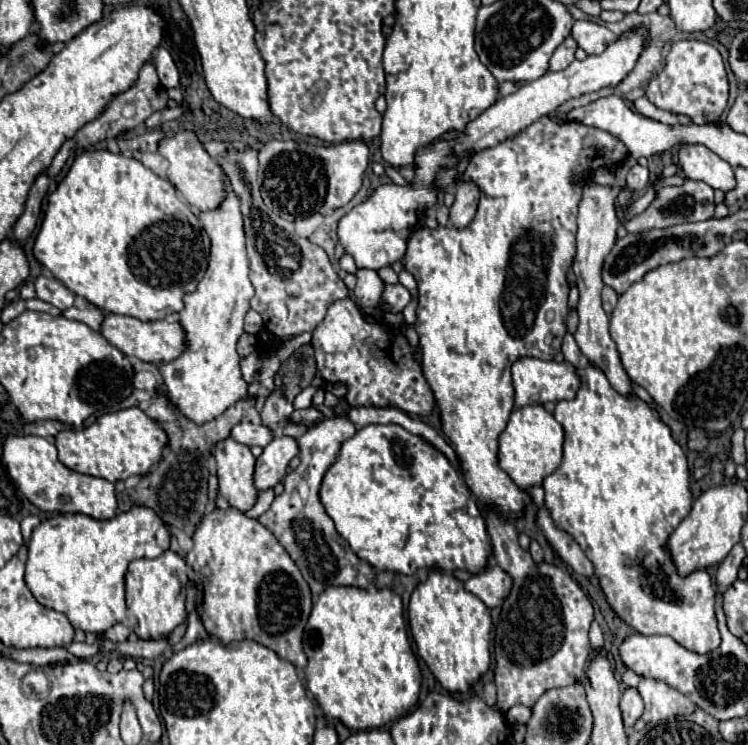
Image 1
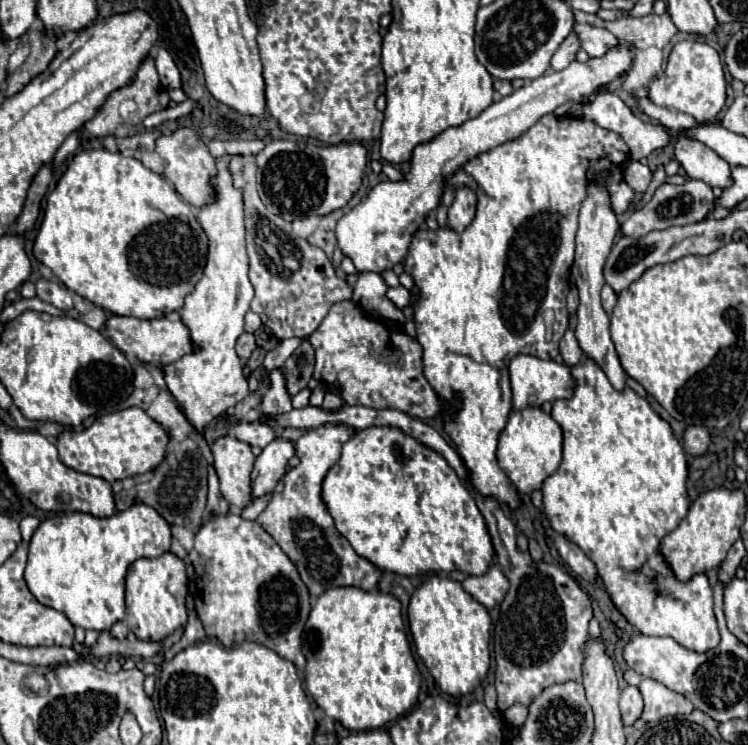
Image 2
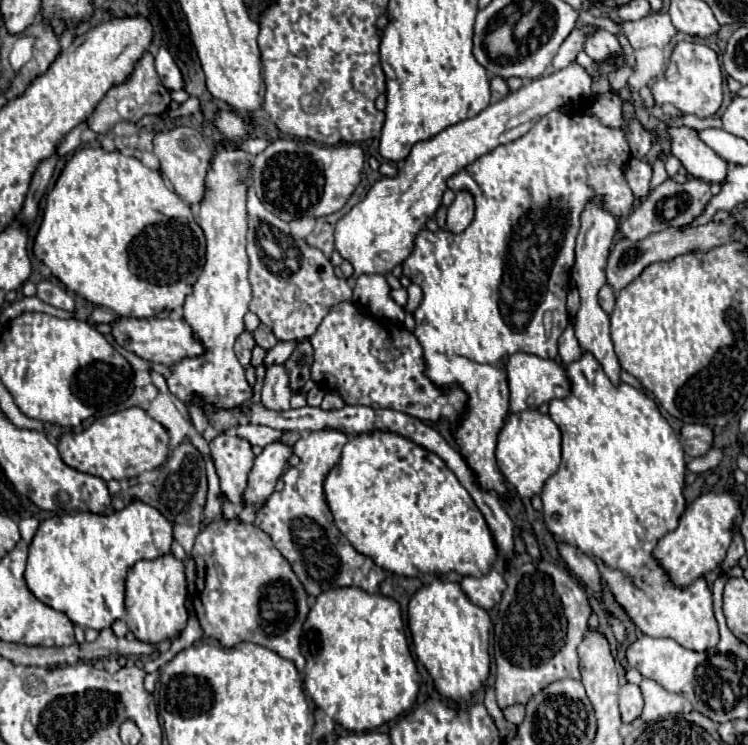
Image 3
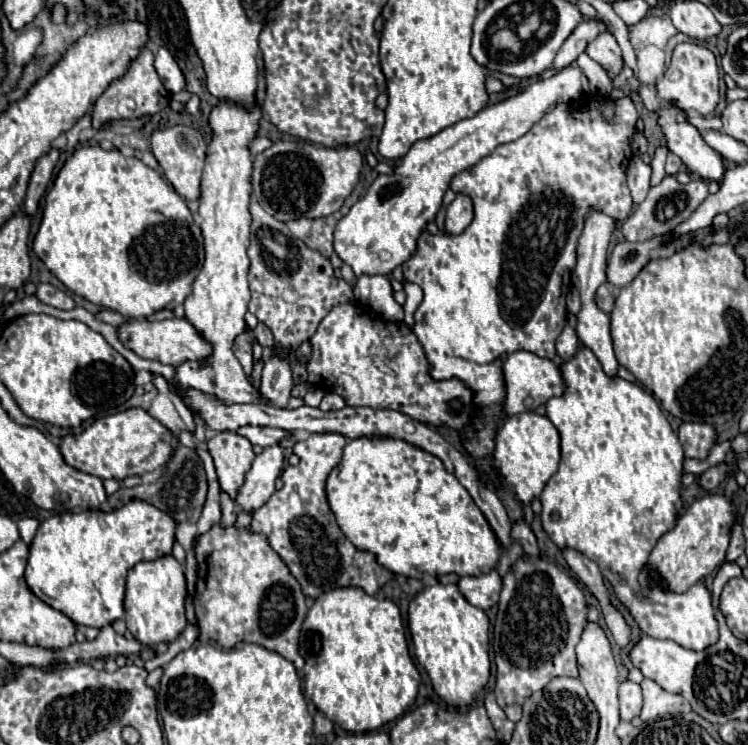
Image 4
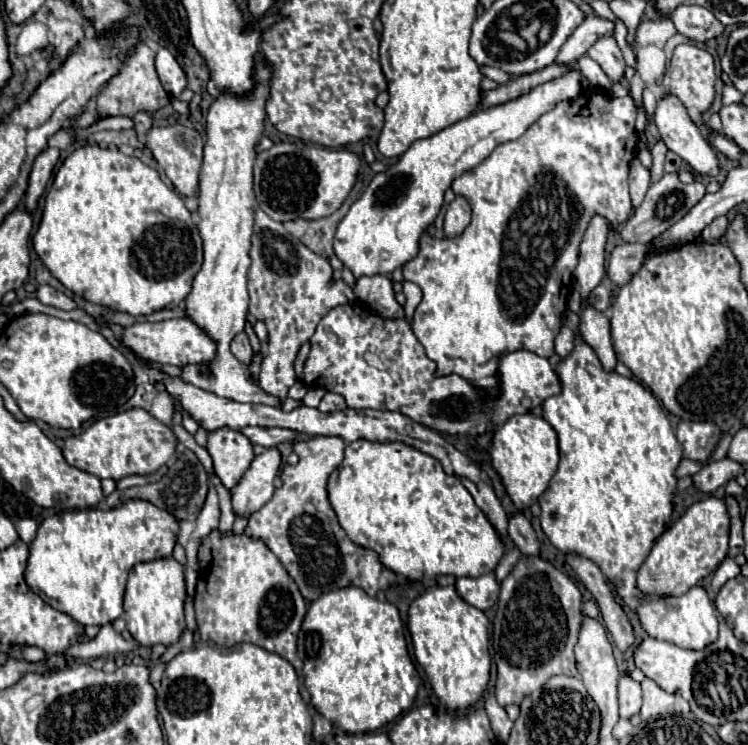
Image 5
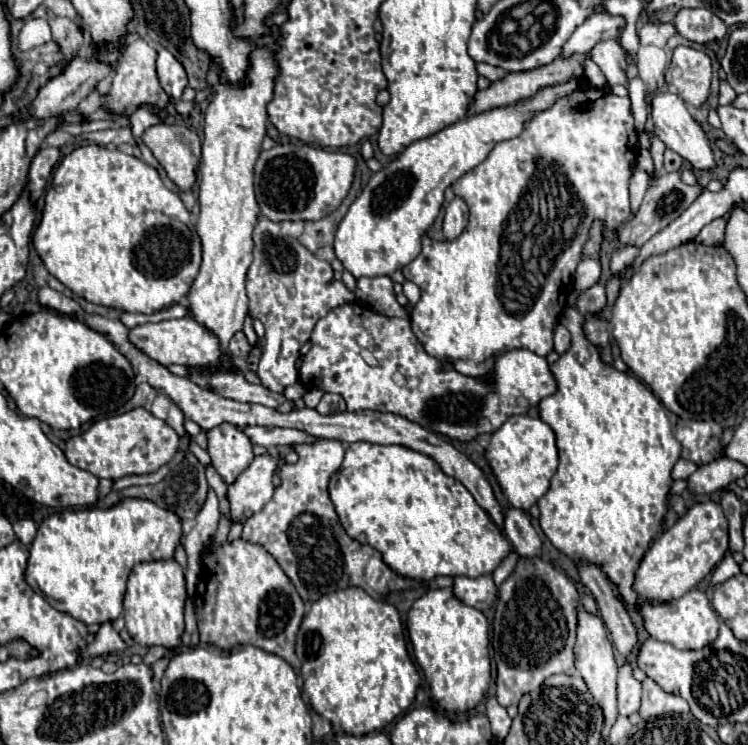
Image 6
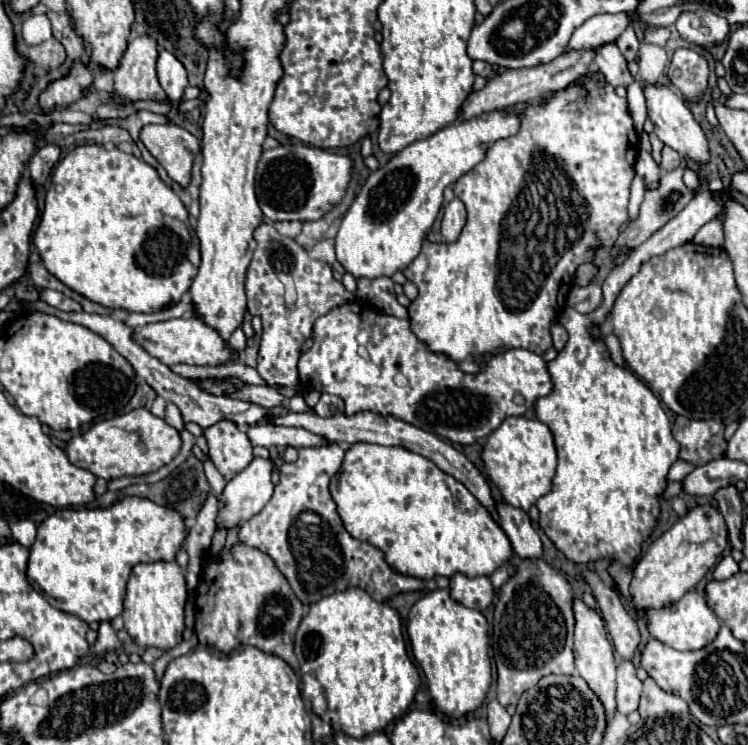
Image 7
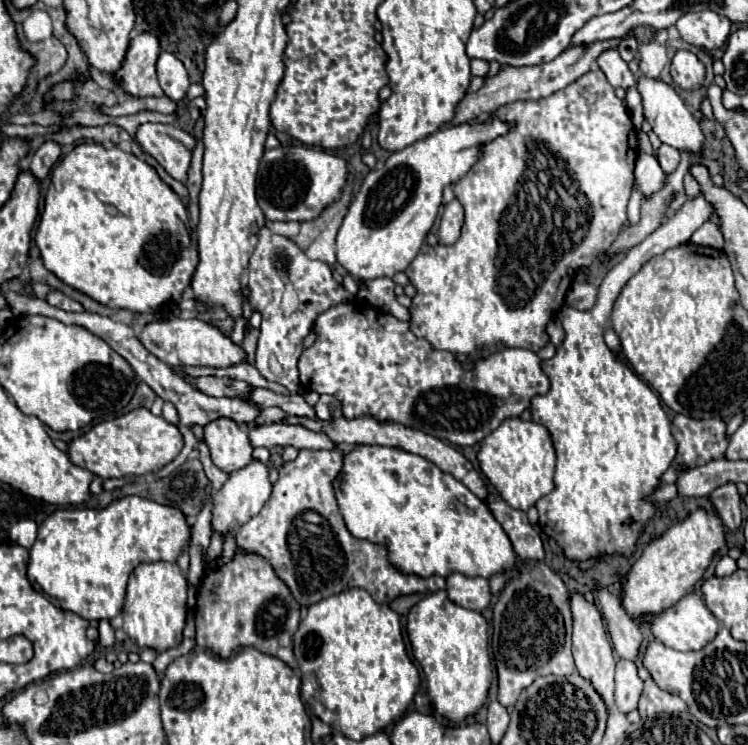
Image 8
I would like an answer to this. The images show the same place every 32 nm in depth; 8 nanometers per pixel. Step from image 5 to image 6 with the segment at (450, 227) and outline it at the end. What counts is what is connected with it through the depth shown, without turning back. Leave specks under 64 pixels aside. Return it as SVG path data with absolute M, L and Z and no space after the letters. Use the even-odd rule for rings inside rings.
M454 198L444 210L444 222L442 222L444 238L456 240L456 236L460 236L466 224L468 224L468 206L462 198Z

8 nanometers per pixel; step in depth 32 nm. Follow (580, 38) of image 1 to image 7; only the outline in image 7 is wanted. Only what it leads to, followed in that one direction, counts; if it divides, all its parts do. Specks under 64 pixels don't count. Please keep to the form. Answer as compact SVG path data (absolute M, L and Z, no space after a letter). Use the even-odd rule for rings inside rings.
M606 44L598 50L596 58L594 58L596 66L600 68L600 72L606 76L606 80L612 86L630 86L634 82L634 78L628 72L626 60L620 54L616 44Z

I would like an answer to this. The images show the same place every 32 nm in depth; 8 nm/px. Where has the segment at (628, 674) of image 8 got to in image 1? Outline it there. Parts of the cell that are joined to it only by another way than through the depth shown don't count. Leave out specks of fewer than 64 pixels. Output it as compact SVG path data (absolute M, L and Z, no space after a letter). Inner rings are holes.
M626 688L620 700L620 710L622 710L622 718L624 718L624 726L634 726L634 722L642 716L644 710L644 702L638 694L636 688Z

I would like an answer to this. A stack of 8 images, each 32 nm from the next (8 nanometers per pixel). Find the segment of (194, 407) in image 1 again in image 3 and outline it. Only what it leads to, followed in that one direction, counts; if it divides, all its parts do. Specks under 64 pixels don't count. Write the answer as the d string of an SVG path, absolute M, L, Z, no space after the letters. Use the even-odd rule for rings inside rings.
M218 110L214 112L212 124L222 134L222 140L212 154L210 168L204 180L204 200L200 202L200 228L206 236L206 262L194 284L194 292L184 302L184 320L194 328L196 338L206 346L206 354L196 358L184 358L170 366L172 376L168 378L168 388L176 394L192 416L192 424L198 434L204 434L208 418L202 404L194 402L194 392L204 402L216 408L232 408L244 404L252 398L252 386L244 376L234 354L234 340L244 332L244 314L252 300L252 288L248 282L248 256L246 256L246 232L248 232L248 212L246 212L246 192L248 186L244 178L250 170L248 154L240 148L232 150L230 144L240 146L250 138L254 126L252 118L238 114L238 110Z

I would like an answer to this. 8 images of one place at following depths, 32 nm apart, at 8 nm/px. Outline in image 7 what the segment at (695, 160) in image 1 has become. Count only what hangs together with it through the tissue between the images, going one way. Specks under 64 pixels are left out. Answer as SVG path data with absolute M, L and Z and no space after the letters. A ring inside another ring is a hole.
M644 82L644 98L646 98L646 110L648 110L648 118L654 124L654 134L670 148L674 148L680 156L688 156L698 164L708 162L708 140L700 128L700 124L696 122L696 118L692 116L690 108L686 106L684 98L672 90L670 86L660 86L660 84L648 84Z

